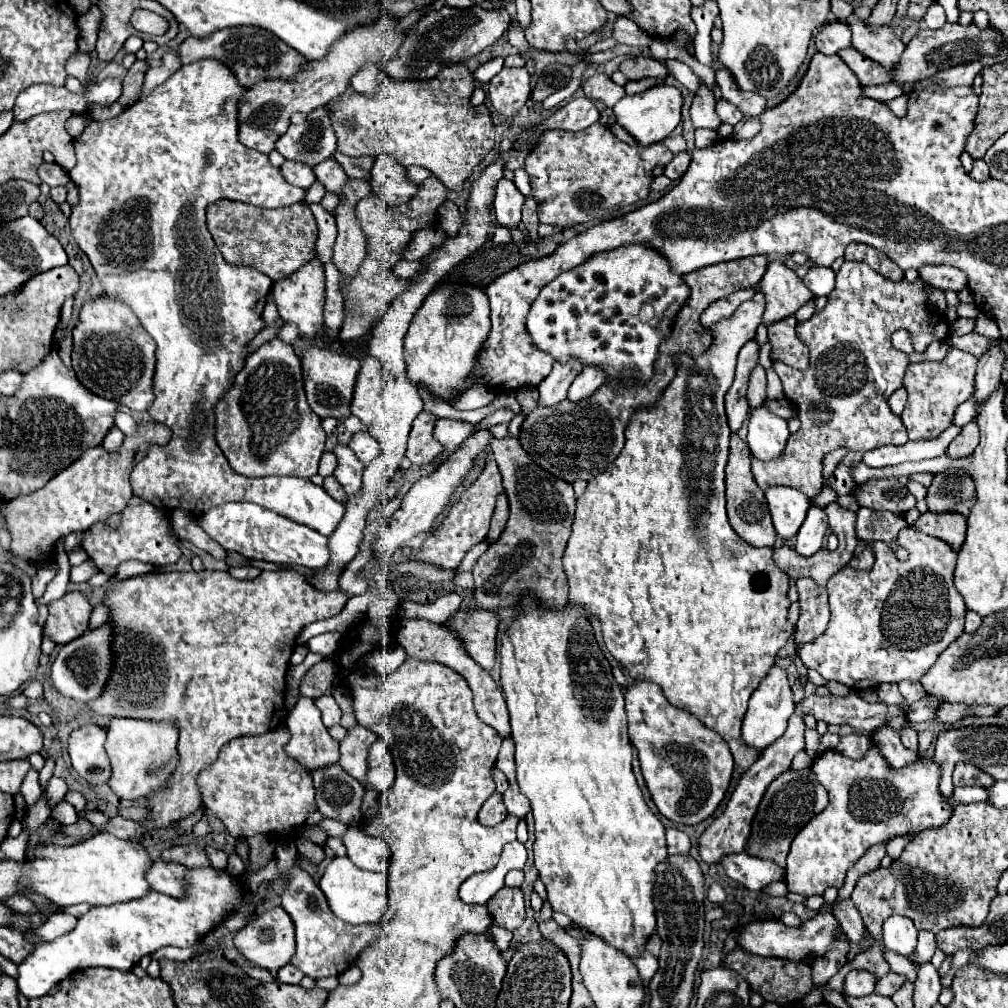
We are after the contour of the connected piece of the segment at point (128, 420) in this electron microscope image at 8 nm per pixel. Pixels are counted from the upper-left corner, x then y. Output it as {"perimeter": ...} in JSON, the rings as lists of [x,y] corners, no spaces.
{"perimeter":[[[118,410],[116,412],[116,426],[126,434],[126,436],[130,436],[130,434],[134,434],[136,432],[136,422],[132,420],[132,416],[128,416],[126,412],[122,412],[122,410]]]}

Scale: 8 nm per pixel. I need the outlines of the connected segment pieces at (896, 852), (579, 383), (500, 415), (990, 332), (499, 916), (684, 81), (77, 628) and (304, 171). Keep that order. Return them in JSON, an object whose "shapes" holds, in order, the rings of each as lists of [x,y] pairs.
{"shapes":[[[[900,836],[900,838],[894,838],[894,840],[890,840],[890,842],[886,844],[886,854],[888,854],[892,860],[896,860],[896,858],[902,854],[904,846],[906,846],[910,840],[912,840],[910,836]]],[[[586,366],[580,372],[580,376],[572,382],[572,386],[568,390],[568,398],[582,400],[582,398],[590,396],[594,390],[598,390],[604,382],[606,382],[606,374],[602,374],[602,370],[598,370],[598,366]]],[[[507,409],[498,410],[495,413],[487,416],[481,422],[475,424],[474,433],[482,429],[488,429],[500,423],[509,423],[514,416],[515,416],[515,413],[513,413],[510,410],[507,410]]],[[[980,312],[980,316],[976,318],[976,328],[974,332],[986,336],[986,338],[1000,338],[1000,330],[998,330],[998,324],[994,320],[994,316],[990,314],[984,314]]],[[[504,886],[502,890],[496,892],[496,896],[486,906],[492,918],[508,930],[516,930],[524,922],[526,912],[524,912],[524,896],[520,888]]],[[[668,60],[668,70],[670,74],[684,86],[690,90],[690,94],[696,94],[698,88],[700,88],[700,78],[690,70],[690,66],[678,62],[678,60]]],[[[72,592],[68,596],[62,596],[60,600],[48,604],[48,620],[46,620],[46,630],[44,634],[52,636],[56,644],[66,644],[72,642],[74,638],[82,636],[88,628],[88,618],[90,618],[90,604],[86,596]]],[[[286,160],[286,162],[282,164],[280,170],[282,170],[282,176],[286,178],[286,182],[290,182],[292,186],[298,186],[298,188],[310,188],[310,186],[316,182],[316,176],[314,176],[312,168],[306,166],[306,164]]]]}

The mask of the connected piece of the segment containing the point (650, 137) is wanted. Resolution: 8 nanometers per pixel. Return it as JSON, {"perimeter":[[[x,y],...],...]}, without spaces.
{"perimeter":[[[654,86],[642,94],[634,94],[634,96],[626,96],[622,98],[622,102],[618,102],[614,106],[614,114],[616,114],[616,122],[640,144],[640,146],[650,146],[656,144],[660,140],[664,140],[666,136],[670,136],[670,132],[678,126],[680,122],[680,110],[682,110],[682,94],[678,88],[674,86]]]}

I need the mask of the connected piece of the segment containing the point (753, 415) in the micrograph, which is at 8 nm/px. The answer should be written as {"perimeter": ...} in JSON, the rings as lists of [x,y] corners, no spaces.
{"perimeter":[[[764,406],[750,410],[748,446],[758,460],[768,462],[778,458],[786,446],[788,436],[790,436],[788,422],[784,418],[776,416]]]}

